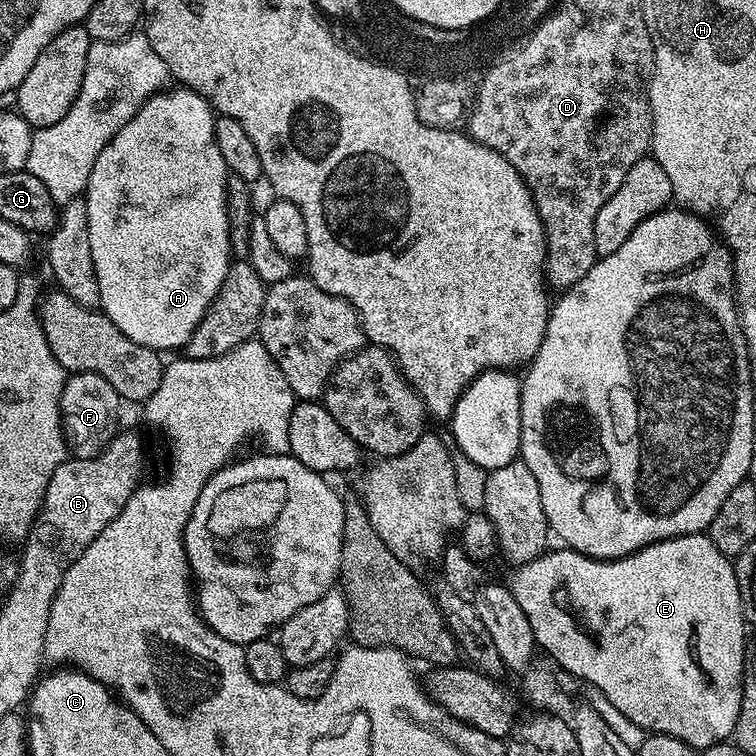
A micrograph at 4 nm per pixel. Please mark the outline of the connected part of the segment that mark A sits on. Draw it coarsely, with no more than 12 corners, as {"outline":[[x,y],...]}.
{"outline":[[150,97],[84,189],[99,311],[180,350],[233,259],[217,113]]}

